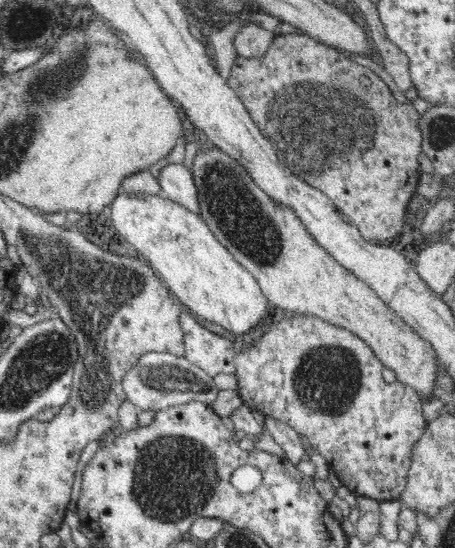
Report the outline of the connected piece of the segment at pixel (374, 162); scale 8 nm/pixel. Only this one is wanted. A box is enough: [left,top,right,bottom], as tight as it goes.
[227,34,423,243]

